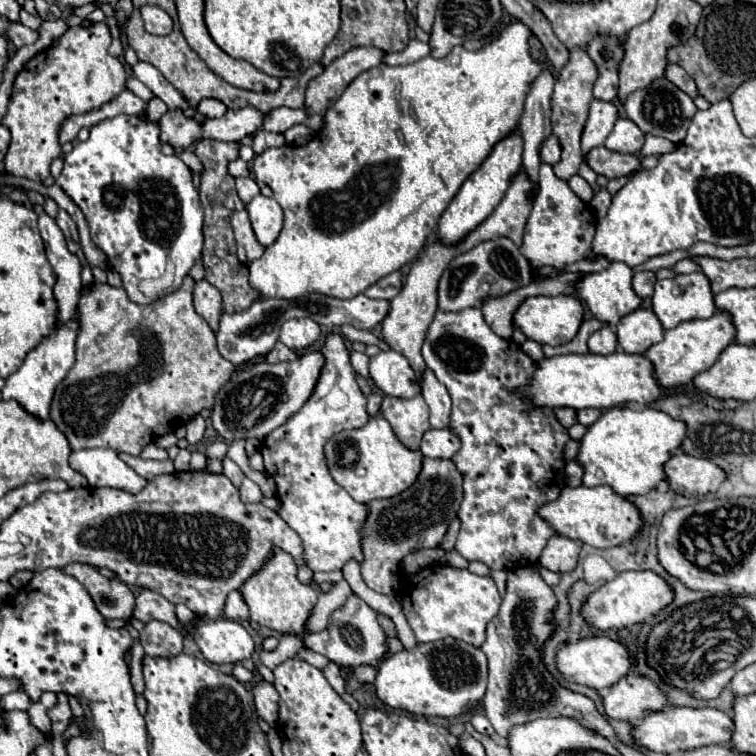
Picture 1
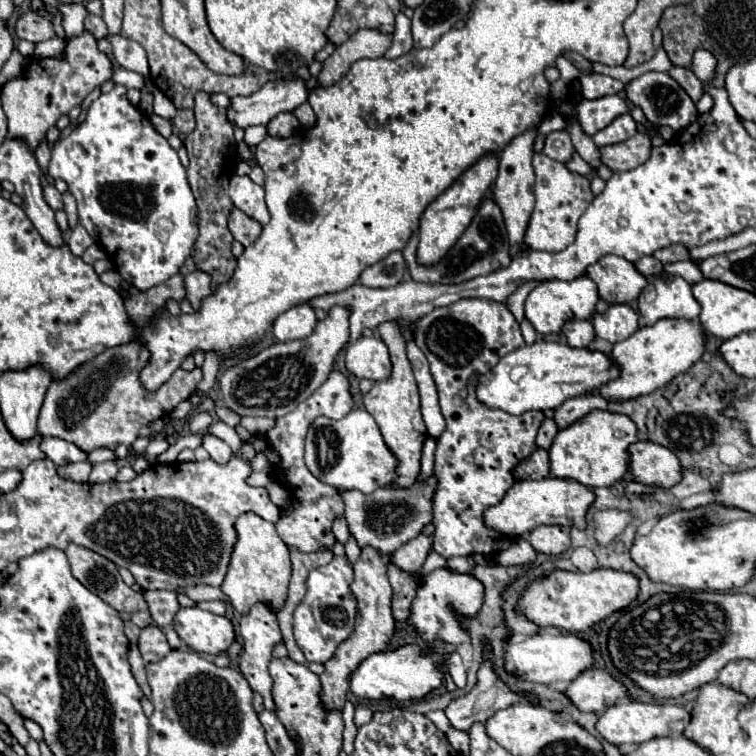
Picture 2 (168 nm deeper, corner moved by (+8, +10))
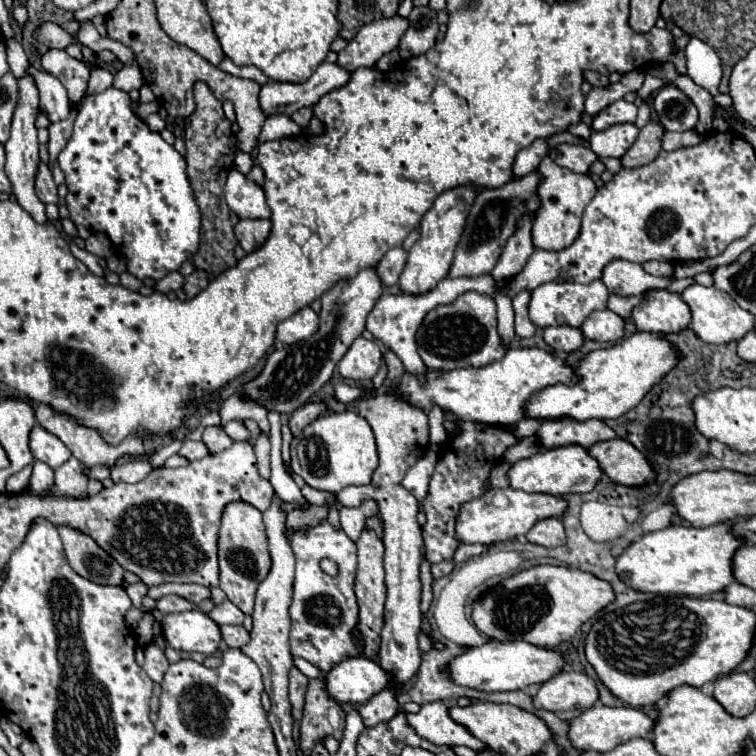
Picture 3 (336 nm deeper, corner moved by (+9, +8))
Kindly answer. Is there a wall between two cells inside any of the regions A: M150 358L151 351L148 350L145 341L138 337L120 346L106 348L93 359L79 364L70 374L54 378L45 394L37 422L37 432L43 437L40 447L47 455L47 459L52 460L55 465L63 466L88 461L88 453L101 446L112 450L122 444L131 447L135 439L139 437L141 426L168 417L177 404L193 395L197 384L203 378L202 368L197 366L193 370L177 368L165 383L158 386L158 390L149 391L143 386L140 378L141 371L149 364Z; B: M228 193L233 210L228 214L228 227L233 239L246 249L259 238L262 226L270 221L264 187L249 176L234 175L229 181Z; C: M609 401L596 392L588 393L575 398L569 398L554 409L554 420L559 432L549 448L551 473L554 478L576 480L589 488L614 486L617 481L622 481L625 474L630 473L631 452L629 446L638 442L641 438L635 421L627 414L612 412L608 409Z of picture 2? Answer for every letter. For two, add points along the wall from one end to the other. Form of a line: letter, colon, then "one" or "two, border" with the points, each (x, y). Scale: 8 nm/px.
A: two, border (43, 437), (61, 437), (87, 453)
B: two, border (234, 207), (236, 206), (244, 211), (261, 226)
C: two, border (607, 409), (591, 409), (560, 429)

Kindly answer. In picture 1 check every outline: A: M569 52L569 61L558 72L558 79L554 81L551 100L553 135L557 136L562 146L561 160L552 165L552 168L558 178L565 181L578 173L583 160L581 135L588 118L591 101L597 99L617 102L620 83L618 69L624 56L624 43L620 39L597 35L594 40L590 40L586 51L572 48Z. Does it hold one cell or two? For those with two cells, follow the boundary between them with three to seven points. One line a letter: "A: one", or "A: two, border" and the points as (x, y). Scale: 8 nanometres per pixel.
A: two, border (586, 51), (597, 67), (597, 77), (591, 88), (594, 98)

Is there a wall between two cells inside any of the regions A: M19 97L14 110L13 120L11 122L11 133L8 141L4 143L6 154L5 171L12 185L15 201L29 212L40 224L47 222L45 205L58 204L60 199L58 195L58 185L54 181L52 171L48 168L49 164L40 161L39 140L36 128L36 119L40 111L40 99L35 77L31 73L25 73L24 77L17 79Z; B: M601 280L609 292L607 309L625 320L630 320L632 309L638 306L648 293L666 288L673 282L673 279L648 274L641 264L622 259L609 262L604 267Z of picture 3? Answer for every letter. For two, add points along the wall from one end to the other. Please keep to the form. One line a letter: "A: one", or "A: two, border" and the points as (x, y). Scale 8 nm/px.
A: two, border (41, 161), (36, 166), (32, 186), (35, 195), (44, 205)
B: two, border (651, 290), (648, 288), (631, 295), (615, 293), (609, 295)

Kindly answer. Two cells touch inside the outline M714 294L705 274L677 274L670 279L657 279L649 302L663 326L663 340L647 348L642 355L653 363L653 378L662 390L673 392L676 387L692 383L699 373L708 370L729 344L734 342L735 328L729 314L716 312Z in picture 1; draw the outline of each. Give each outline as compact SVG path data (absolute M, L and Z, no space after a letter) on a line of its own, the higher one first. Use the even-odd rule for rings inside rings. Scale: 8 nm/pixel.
M700 271L691 274L677 274L670 279L657 279L649 302L653 302L650 307L661 322L663 329L669 330L681 322L711 318L716 313L713 298L714 294L709 279Z
M716 312L711 318L688 320L675 328L664 330L663 340L647 348L642 355L653 363L653 378L662 390L673 392L676 387L685 387L692 383L699 373L708 370L717 357L735 339L735 328L729 314Z

